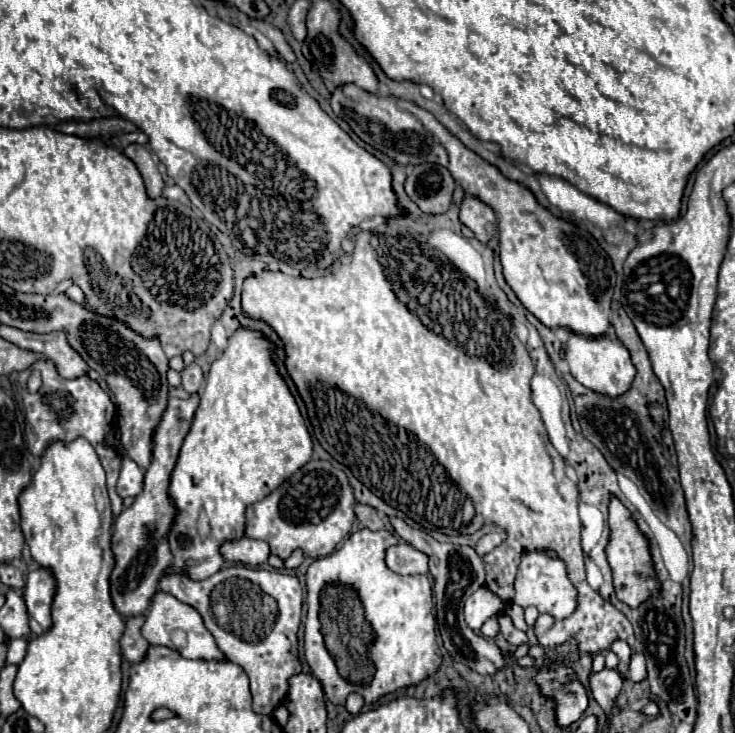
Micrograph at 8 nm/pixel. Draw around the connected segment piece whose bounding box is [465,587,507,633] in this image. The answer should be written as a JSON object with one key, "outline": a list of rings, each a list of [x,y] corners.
{"outline":[[[479,587],[467,601],[465,601],[465,623],[479,633],[481,625],[493,617],[497,611],[503,611],[507,607],[507,601],[501,597],[495,597],[487,587]]]}

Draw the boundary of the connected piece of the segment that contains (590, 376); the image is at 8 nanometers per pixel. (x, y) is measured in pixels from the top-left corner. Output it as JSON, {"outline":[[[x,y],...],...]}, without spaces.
{"outline":[[[567,331],[567,333],[569,333],[569,339],[565,343],[565,361],[569,363],[571,375],[579,383],[609,397],[617,397],[629,389],[635,377],[635,367],[629,359],[627,347],[617,337],[611,337],[609,333],[599,337],[585,337],[573,331]]]}

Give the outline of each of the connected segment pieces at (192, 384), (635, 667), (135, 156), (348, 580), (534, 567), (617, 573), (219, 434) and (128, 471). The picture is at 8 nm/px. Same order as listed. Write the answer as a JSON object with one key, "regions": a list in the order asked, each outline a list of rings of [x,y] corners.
{"regions":[[[[197,363],[185,365],[185,369],[181,371],[181,387],[187,393],[195,393],[199,389],[201,379],[203,379],[203,371],[201,371],[201,367]]],[[[631,653],[631,661],[629,661],[629,675],[633,681],[643,681],[647,677],[645,671],[645,657],[641,653]]],[[[129,145],[123,149],[123,153],[137,165],[143,181],[145,181],[145,187],[147,187],[147,195],[151,199],[157,199],[163,191],[163,175],[157,167],[157,161],[153,157],[153,153],[145,147],[145,145]]],[[[359,529],[331,555],[315,559],[305,575],[307,589],[307,619],[305,621],[305,661],[311,673],[323,683],[325,697],[331,701],[331,689],[335,681],[347,681],[339,675],[337,665],[327,651],[321,635],[319,611],[323,585],[343,585],[353,589],[365,609],[365,621],[371,625],[375,639],[369,643],[369,657],[375,665],[373,681],[367,689],[359,689],[365,703],[371,705],[383,695],[389,695],[401,687],[417,685],[425,677],[433,675],[441,665],[441,651],[435,639],[435,613],[433,613],[433,591],[427,575],[397,575],[385,565],[385,553],[391,545],[397,545],[397,537],[389,531]]],[[[531,551],[521,559],[519,571],[515,577],[513,603],[521,605],[523,609],[533,605],[539,609],[539,613],[551,613],[557,619],[565,619],[575,611],[575,599],[577,599],[575,587],[571,585],[565,571],[565,563],[561,559],[549,559],[539,551]]],[[[609,497],[609,543],[605,547],[605,555],[613,571],[613,587],[619,601],[635,609],[643,601],[659,595],[659,581],[655,581],[655,569],[651,565],[649,539],[641,533],[633,513],[617,497]]],[[[235,331],[229,337],[229,345],[223,355],[211,365],[191,429],[183,439],[177,465],[171,473],[169,493],[177,513],[171,523],[169,545],[175,569],[185,571],[191,579],[207,579],[217,573],[225,563],[219,547],[227,539],[233,541],[245,535],[245,507],[275,491],[311,459],[311,453],[313,443],[309,431],[287,383],[279,377],[277,367],[273,365],[269,341],[257,331]]],[[[123,457],[123,467],[117,481],[117,493],[119,497],[135,497],[143,491],[143,471],[135,461],[129,457]]]]}

